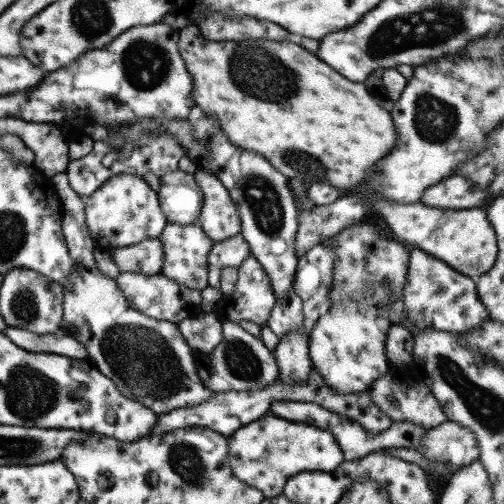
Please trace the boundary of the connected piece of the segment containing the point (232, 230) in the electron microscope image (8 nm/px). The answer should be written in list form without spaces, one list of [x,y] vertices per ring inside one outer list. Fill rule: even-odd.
[[[200,168],[193,176],[204,194],[198,221],[204,233],[216,243],[241,234],[237,204],[230,198],[222,181],[214,173]]]

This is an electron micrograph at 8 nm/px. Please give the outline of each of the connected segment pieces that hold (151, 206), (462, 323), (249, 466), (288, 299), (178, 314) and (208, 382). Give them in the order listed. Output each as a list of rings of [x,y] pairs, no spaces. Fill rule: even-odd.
[[[114,175],[84,201],[86,227],[96,247],[101,250],[129,247],[159,237],[168,224],[160,208],[158,193],[138,175]]]
[[[410,250],[408,274],[404,285],[404,327],[434,328],[442,332],[465,333],[480,327],[490,316],[476,292],[476,282],[454,267],[422,250]]]
[[[266,414],[259,420],[241,425],[228,438],[228,463],[234,476],[251,488],[256,488],[265,499],[282,495],[287,480],[304,470],[330,472],[345,462],[342,450],[330,432]]]
[[[292,290],[284,298],[276,300],[267,325],[276,336],[282,338],[288,331],[304,329],[302,299]]]
[[[121,272],[115,281],[126,295],[131,308],[149,317],[178,324],[181,320],[196,318],[203,314],[201,290],[182,285],[162,273],[143,275],[135,272]]]
[[[223,320],[223,339],[212,352],[197,353],[196,368],[207,390],[219,393],[228,391],[260,391],[276,383],[279,376],[274,353],[259,337],[246,332],[238,322]]]

